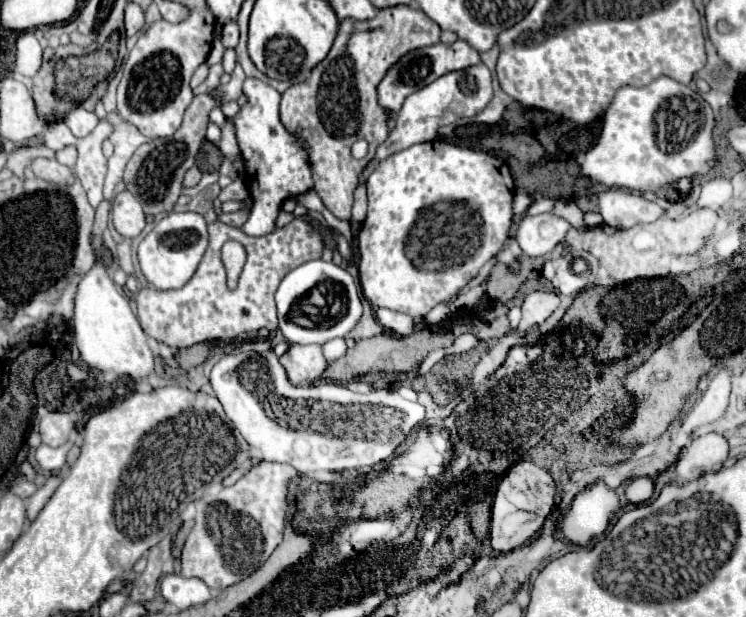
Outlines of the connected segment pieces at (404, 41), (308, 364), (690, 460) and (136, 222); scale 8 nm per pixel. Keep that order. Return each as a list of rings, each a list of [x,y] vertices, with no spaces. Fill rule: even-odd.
[[[410,5],[382,9],[374,19],[368,21],[344,19],[326,59],[310,71],[306,81],[294,83],[282,93],[282,121],[308,145],[314,191],[338,219],[352,219],[354,191],[360,185],[360,173],[366,169],[368,161],[376,155],[378,145],[384,143],[390,133],[388,119],[392,113],[380,107],[376,85],[404,53],[434,45],[438,41],[440,27]],[[358,139],[366,139],[370,145],[370,153],[364,161],[356,161],[350,155],[350,147]]]
[[[293,344],[279,360],[294,385],[318,379],[328,365],[318,345]]]
[[[708,433],[692,441],[674,465],[674,481],[688,483],[704,473],[716,473],[728,459],[728,443],[718,433]]]
[[[122,191],[112,201],[112,223],[126,239],[136,239],[146,227],[146,215],[130,191]]]

